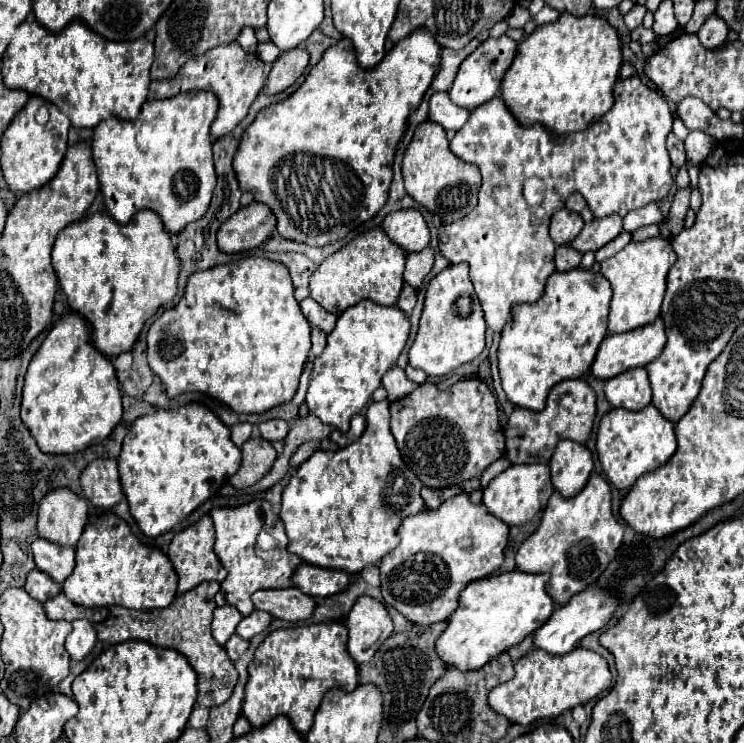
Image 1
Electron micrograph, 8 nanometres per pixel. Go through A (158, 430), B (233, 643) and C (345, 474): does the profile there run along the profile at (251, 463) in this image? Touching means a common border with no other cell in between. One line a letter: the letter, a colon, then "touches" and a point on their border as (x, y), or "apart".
A: touches (239, 465)
B: apart
C: apart

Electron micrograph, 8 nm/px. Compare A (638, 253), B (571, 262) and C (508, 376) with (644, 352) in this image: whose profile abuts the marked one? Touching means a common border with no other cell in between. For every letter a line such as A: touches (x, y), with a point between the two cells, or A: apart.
A: touches (634, 328)
B: apart
C: touches (595, 353)

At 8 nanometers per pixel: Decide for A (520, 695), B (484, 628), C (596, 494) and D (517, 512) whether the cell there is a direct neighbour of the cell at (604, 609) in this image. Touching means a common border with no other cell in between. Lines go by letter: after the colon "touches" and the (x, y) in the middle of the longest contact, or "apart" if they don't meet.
A: touches (557, 653)
B: touches (545, 621)
C: touches (577, 593)
D: apart

